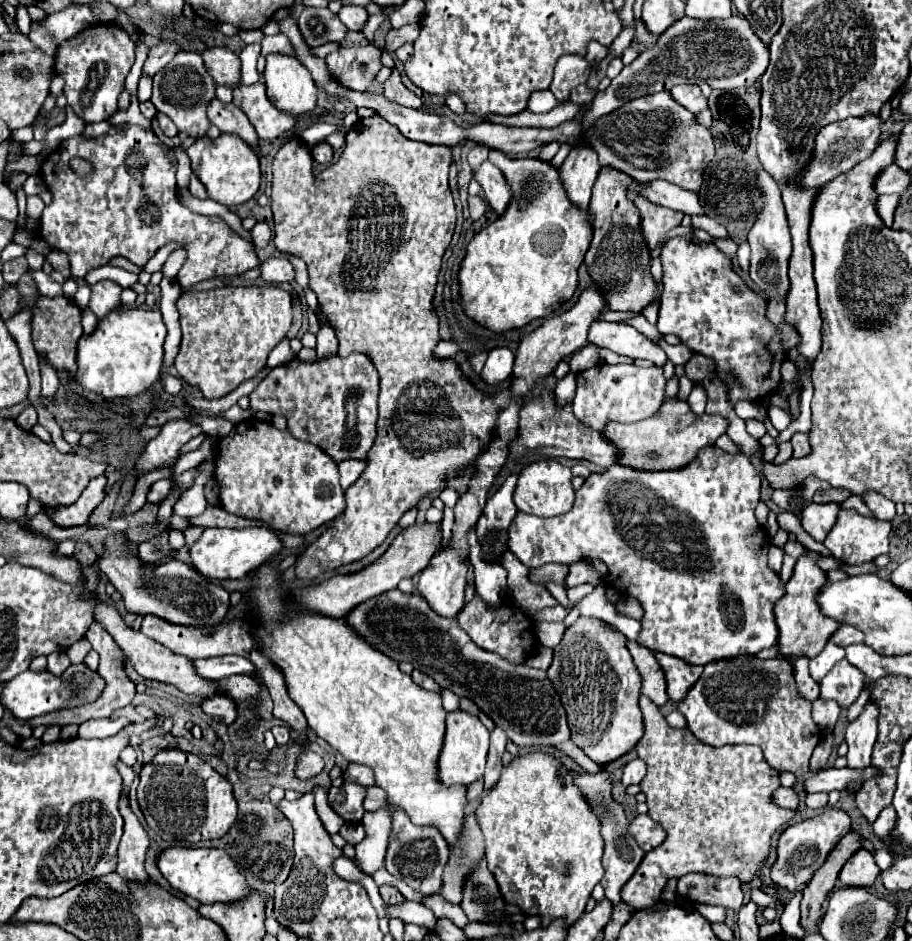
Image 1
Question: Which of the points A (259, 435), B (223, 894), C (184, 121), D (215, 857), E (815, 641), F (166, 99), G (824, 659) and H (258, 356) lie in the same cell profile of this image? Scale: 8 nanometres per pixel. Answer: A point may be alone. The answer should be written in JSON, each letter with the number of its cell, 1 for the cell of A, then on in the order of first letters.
{"A":1,"B":2,"C":3,"D":2,"E":4,"F":3,"G":5,"H":6}

